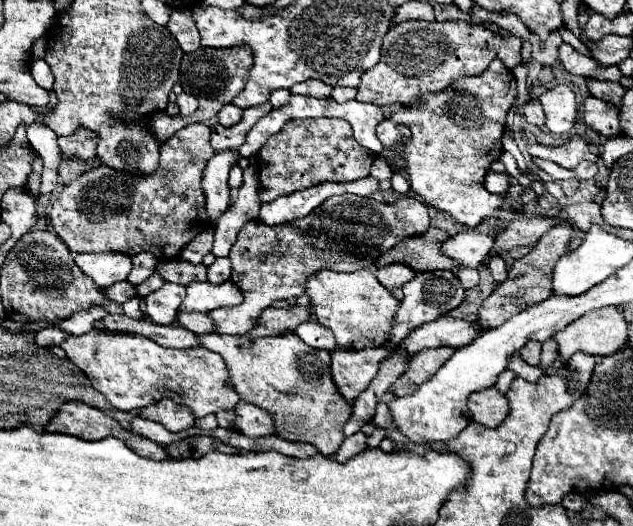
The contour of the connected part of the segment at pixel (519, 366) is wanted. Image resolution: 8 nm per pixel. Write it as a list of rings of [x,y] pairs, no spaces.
[[[520,353],[510,359],[508,369],[512,369],[518,377],[522,377],[522,379],[526,379],[526,381],[530,381],[530,383],[536,383],[536,381],[544,375],[544,371],[542,371],[540,367],[532,367],[532,365],[524,363],[524,361],[520,359]]]

